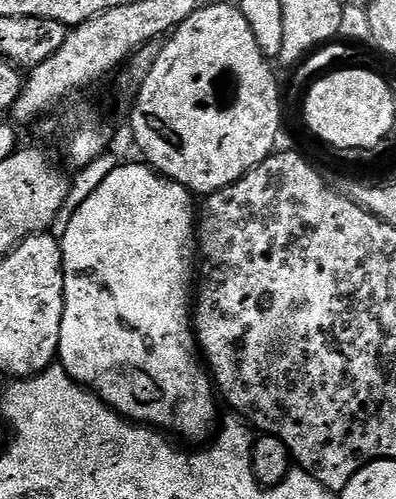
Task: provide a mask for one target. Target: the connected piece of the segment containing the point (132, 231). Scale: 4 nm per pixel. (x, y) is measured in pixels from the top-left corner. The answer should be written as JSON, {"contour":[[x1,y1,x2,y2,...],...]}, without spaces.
{"contour":[[138,162,139,164,123,164,120,168,115,168,95,190,80,204,79,209,71,216,71,221,67,224,67,229,61,235,61,243,63,245,63,277,65,278,65,314,61,318,61,342,59,343,58,363,63,363,63,368,72,376,76,385,82,386,95,393,103,403,108,404,114,412,119,413,122,419,128,422,134,422,139,426,146,426,151,430,158,430,163,434,170,434,172,437,180,436,183,440,188,440,191,446,203,446,208,443,216,435,217,420,215,424,215,400,217,401,216,393,213,391,213,380,209,375,208,369,205,367,204,361,201,359,201,349,197,343,195,329,193,327,193,265,197,260,197,204,193,201,193,194,185,186,181,186,175,180,169,180,166,176,155,171,154,168,146,163]]}

